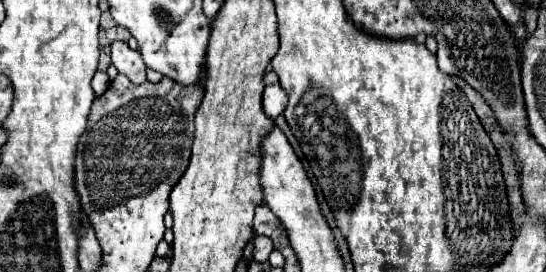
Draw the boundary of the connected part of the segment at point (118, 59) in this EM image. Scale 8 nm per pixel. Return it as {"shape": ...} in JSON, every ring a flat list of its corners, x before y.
{"shape":[[114,41,110,57,118,73,126,75,134,85,140,85,146,81,146,65,142,61,142,55,140,51,130,49,126,41]]}

